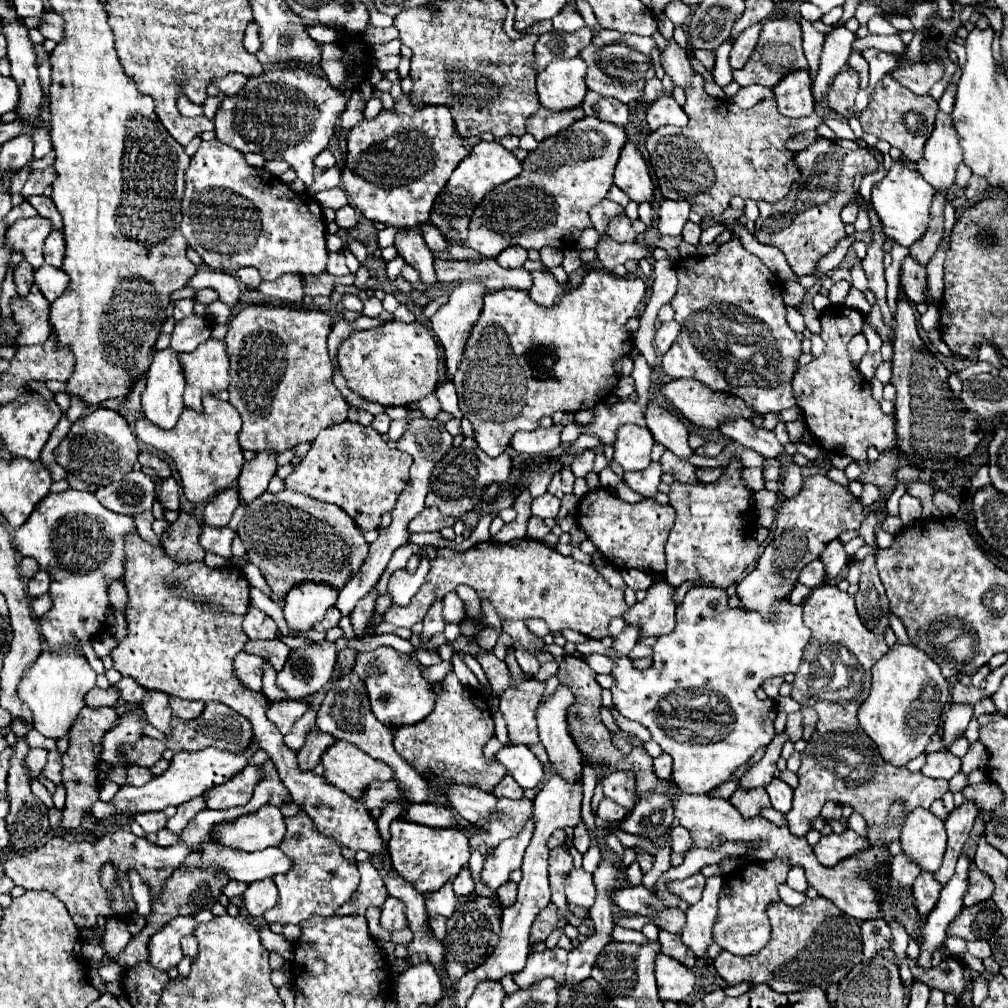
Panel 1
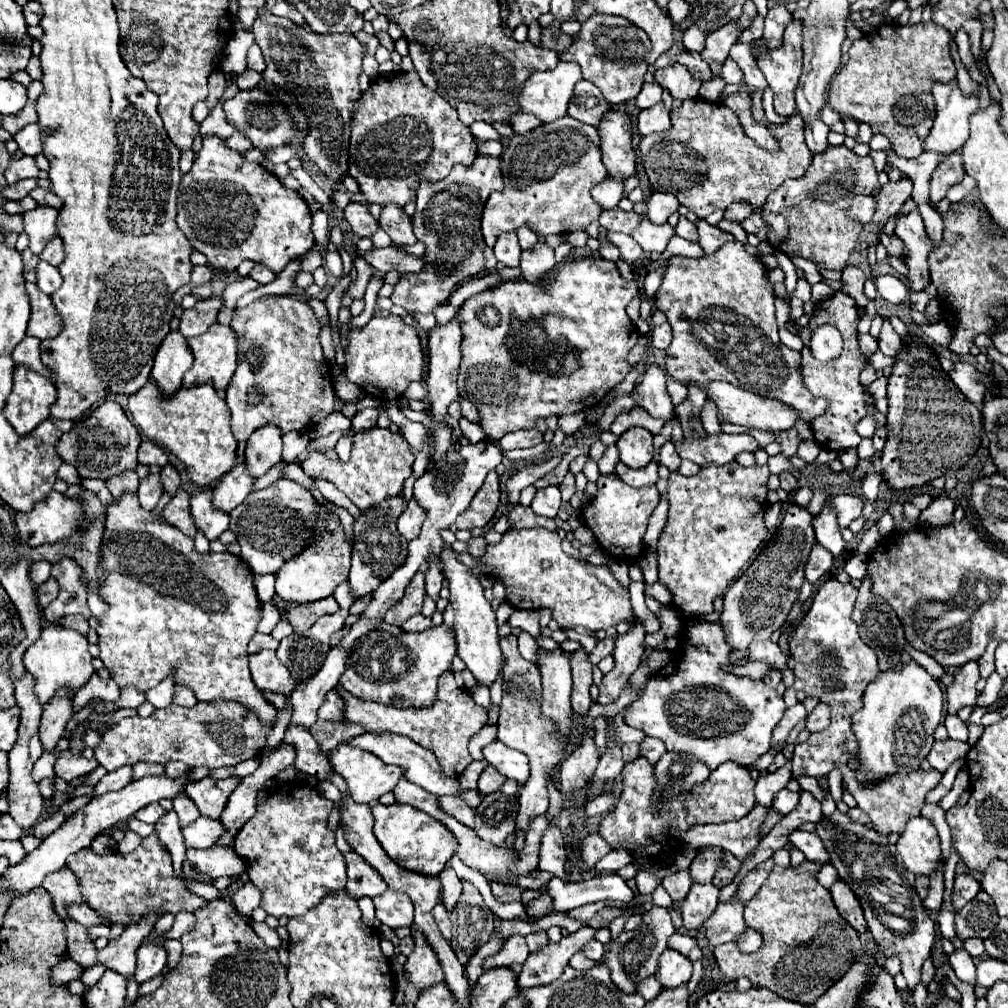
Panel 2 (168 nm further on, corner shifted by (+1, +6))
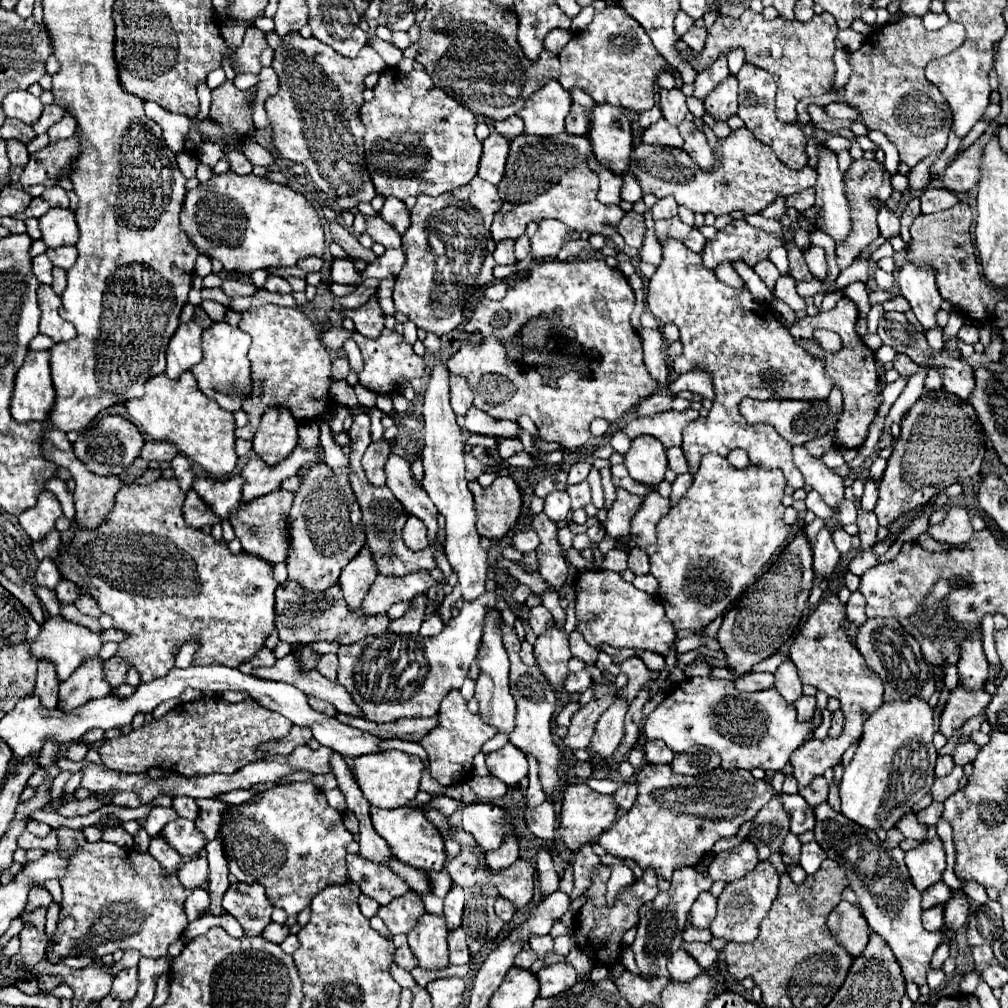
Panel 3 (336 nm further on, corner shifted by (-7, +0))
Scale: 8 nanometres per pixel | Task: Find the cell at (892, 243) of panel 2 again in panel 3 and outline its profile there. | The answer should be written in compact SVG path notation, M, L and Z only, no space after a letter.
M884 204L880 206L878 228L880 228L880 236L884 236L884 240L892 240L894 236L900 236L900 220Z

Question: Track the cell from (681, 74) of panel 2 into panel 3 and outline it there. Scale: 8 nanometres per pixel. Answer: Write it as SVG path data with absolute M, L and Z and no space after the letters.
M660 88L660 108L662 108L662 116L674 126L678 126L688 114L686 96L682 94L680 88L672 88L672 90Z

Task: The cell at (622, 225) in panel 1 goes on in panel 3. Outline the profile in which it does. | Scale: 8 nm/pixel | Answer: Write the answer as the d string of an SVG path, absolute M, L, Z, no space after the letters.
M634 210L626 212L626 216L618 222L616 226L618 234L624 238L624 242L632 248L642 248L644 234L646 234L646 224L644 224L644 214L636 214Z

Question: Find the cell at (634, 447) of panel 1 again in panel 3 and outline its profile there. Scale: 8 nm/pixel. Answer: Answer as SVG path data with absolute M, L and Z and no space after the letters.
M640 436L632 440L630 450L624 454L624 464L634 480L658 486L668 468L666 448L652 436Z

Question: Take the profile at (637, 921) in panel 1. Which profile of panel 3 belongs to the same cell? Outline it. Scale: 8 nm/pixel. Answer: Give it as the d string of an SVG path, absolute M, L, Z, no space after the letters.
M556 962L544 966L538 972L538 982L540 982L540 996L550 998L572 988L572 984L576 984L578 980L576 980L576 970L570 962Z

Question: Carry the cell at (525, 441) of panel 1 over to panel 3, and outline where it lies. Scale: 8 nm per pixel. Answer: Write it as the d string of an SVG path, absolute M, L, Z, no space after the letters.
M506 438L506 440L502 440L500 446L498 446L498 454L500 454L502 458L510 458L510 456L522 452L522 450L524 450L524 446L522 446L522 442L516 440L516 438Z

